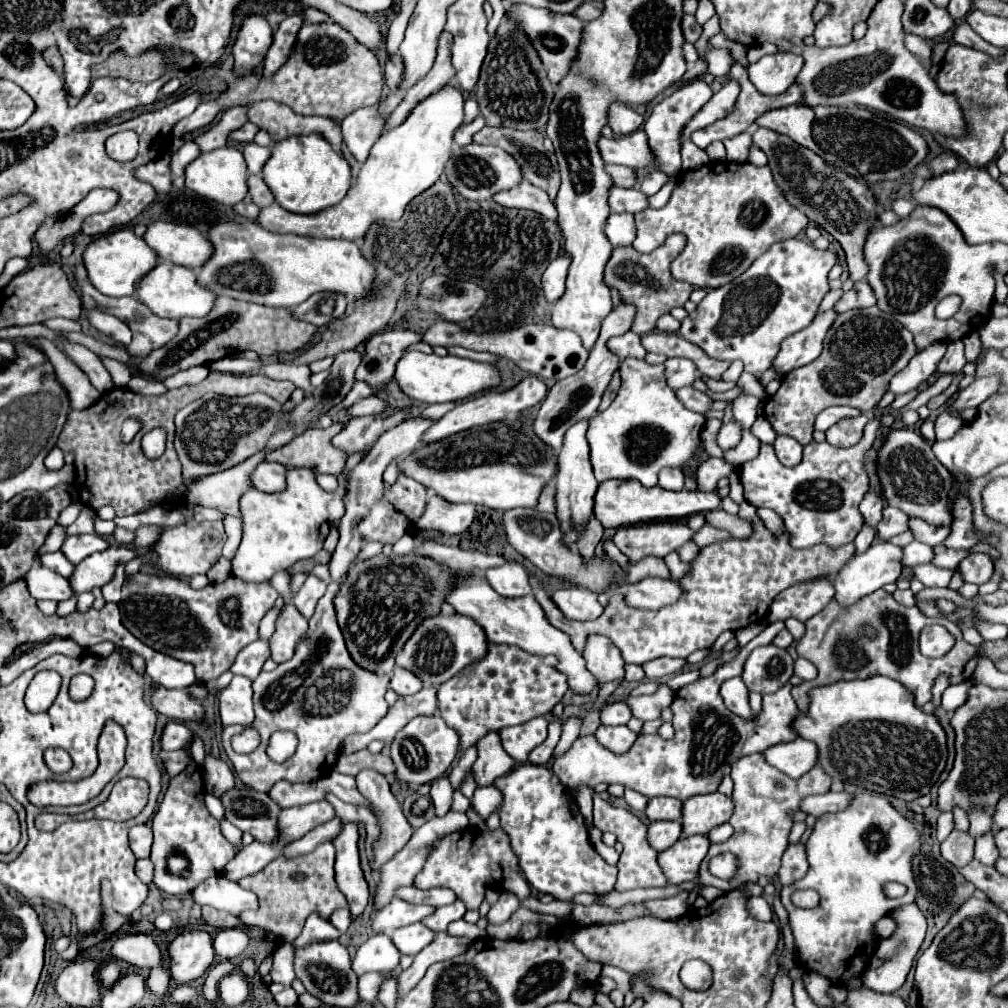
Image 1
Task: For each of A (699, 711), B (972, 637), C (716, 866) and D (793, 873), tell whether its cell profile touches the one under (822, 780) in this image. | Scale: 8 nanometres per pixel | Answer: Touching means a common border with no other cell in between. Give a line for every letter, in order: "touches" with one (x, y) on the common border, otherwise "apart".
A: touches (733, 763)
B: apart
C: touches (719, 877)
D: touches (780, 859)

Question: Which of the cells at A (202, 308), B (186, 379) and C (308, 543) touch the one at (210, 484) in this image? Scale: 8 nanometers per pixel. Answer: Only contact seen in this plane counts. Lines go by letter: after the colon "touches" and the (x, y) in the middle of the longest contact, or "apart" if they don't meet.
A: apart
B: apart
C: touches (240, 500)

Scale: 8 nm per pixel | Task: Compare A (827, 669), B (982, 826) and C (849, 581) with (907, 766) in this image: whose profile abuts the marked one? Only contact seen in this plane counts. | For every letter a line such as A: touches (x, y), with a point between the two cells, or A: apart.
A: touches (863, 678)
B: apart
C: apart

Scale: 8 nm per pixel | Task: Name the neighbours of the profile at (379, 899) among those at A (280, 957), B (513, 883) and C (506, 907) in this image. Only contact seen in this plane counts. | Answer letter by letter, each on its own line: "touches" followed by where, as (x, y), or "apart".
A: apart
B: touches (429, 846)
C: apart

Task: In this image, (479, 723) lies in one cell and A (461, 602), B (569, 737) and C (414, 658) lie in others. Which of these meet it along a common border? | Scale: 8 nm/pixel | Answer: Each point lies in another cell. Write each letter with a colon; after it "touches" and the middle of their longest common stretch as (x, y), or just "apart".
A: touches (536, 655)
B: apart
C: touches (466, 667)

